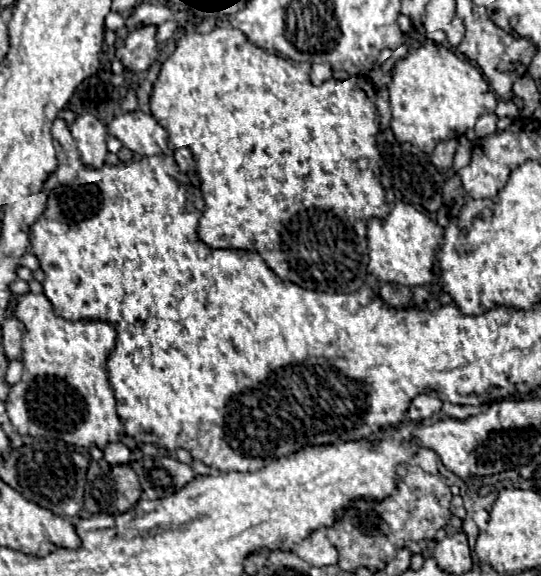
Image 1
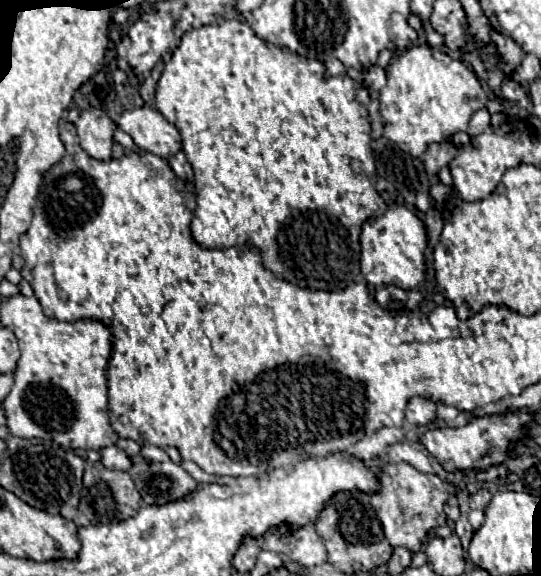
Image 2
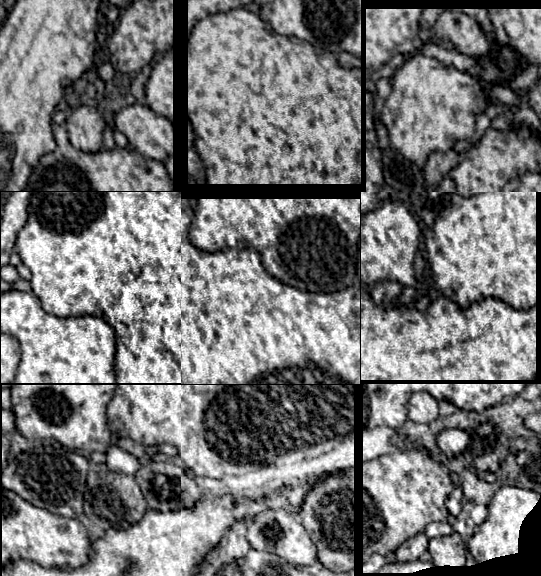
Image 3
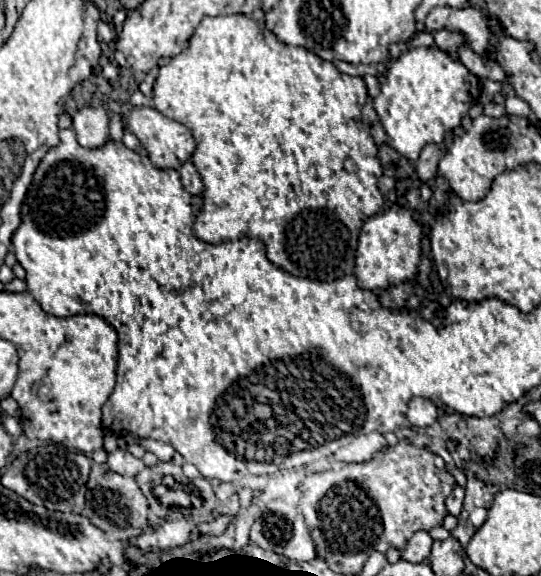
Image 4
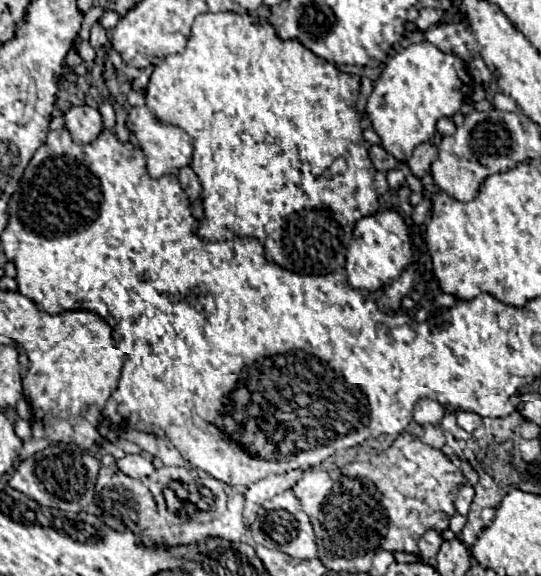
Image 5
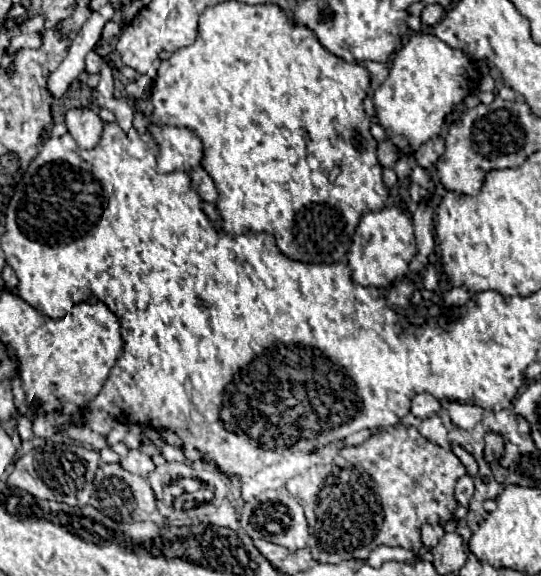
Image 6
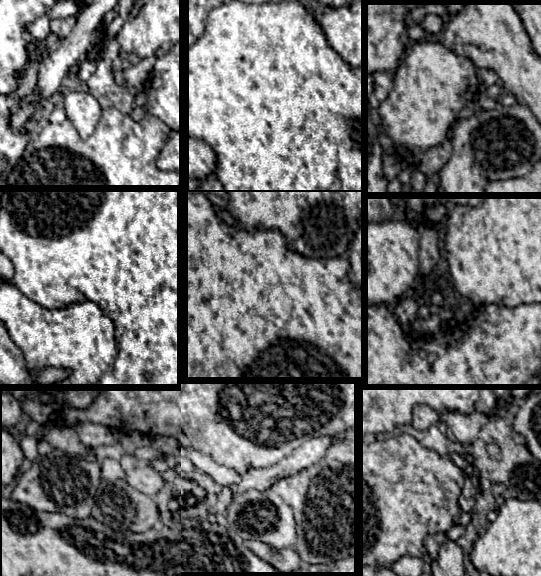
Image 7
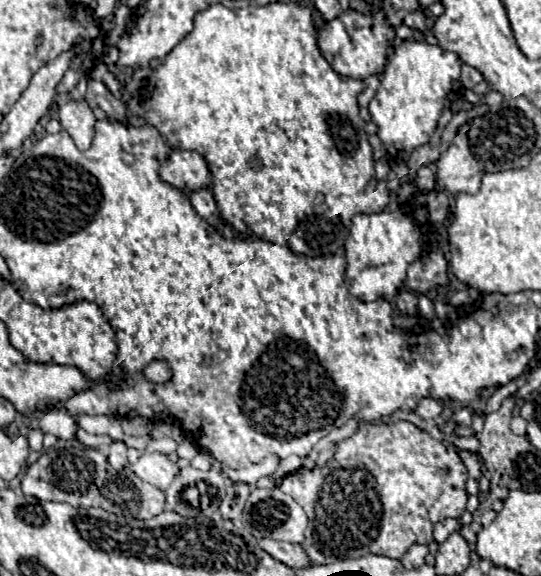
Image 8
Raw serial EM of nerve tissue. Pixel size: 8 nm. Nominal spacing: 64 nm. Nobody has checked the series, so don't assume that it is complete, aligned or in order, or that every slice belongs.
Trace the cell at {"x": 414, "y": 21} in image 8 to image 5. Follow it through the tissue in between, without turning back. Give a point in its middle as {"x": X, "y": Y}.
{"x": 429, "y": 17}

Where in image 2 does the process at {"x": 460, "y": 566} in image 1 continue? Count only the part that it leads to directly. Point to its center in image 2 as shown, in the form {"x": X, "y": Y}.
{"x": 446, "y": 555}

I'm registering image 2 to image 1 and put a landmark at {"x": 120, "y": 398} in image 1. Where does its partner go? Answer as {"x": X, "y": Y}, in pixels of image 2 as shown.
{"x": 114, "y": 401}

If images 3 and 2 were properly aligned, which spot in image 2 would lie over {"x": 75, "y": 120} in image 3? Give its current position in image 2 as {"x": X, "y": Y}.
{"x": 83, "y": 122}

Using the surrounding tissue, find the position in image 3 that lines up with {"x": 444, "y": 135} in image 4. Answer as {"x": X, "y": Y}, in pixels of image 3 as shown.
{"x": 449, "y": 143}

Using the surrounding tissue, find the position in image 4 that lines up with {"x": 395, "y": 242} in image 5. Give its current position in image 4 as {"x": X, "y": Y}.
{"x": 401, "y": 243}

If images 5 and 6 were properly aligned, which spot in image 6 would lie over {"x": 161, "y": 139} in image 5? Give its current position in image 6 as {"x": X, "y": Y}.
{"x": 169, "y": 134}

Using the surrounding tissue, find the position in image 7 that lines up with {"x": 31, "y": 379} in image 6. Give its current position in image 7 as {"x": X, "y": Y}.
{"x": 29, "y": 372}

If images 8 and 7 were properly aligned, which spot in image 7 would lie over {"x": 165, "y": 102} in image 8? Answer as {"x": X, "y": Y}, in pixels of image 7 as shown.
{"x": 168, "y": 91}

